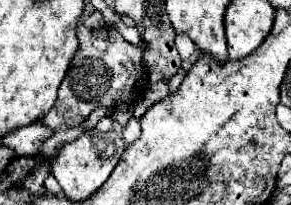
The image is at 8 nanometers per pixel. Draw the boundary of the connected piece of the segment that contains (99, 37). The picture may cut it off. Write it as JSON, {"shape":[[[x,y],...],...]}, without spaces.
{"shape":[[[83,24],[77,28],[79,52],[71,60],[65,80],[59,88],[57,106],[53,106],[47,116],[43,116],[43,126],[53,132],[69,130],[79,126],[97,106],[115,108],[121,102],[137,102],[147,88],[147,74],[141,64],[141,48],[127,42],[115,28],[103,26],[99,30],[87,30]]]}

